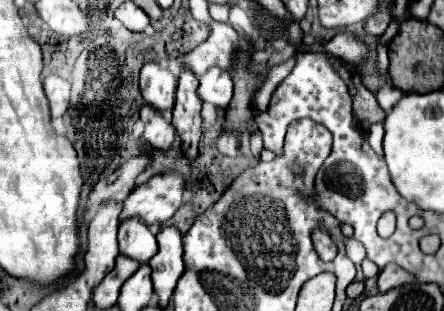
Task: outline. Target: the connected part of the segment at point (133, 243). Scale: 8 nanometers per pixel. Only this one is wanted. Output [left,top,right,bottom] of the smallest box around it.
[119,216,157,262]

